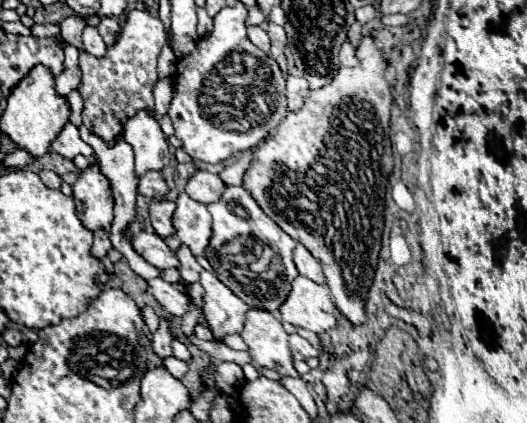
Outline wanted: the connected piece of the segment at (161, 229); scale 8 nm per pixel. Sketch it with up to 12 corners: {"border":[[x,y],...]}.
{"border":[[170,200],[150,204],[150,224],[158,236],[172,234]]}

